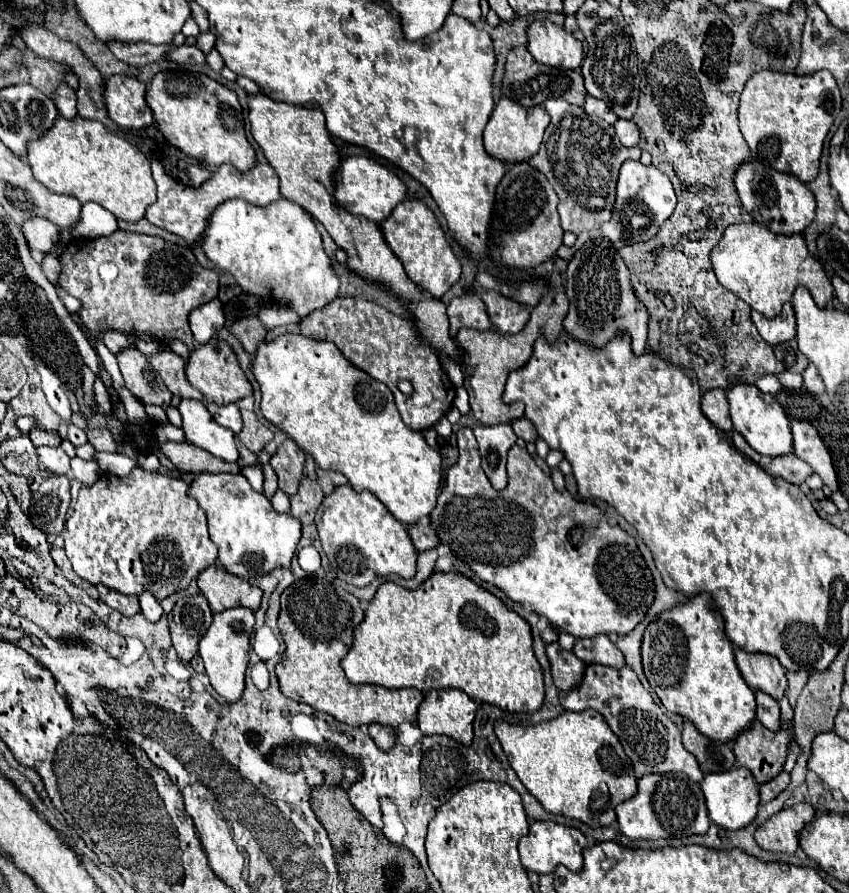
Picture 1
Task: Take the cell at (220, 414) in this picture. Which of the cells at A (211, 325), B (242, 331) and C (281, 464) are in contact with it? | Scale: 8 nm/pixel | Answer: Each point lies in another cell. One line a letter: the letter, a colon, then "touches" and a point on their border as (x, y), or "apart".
A: apart
B: apart
C: apart

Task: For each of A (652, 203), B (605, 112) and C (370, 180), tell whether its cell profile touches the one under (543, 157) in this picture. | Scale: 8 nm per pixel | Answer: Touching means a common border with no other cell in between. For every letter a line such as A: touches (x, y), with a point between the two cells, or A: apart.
A: touches (615, 191)
B: touches (596, 116)
C: apart

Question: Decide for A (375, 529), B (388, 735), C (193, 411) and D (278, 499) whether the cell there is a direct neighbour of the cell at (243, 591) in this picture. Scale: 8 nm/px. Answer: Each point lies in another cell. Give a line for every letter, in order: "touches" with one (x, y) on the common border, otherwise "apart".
A: apart
B: apart
C: apart
D: apart

